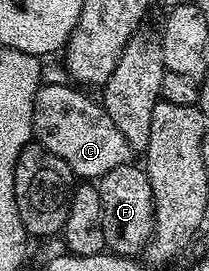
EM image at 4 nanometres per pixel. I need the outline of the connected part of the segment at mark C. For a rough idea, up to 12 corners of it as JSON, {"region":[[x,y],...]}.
{"region":[[69,82],[35,94],[33,135],[93,182],[130,163],[105,107]]}

